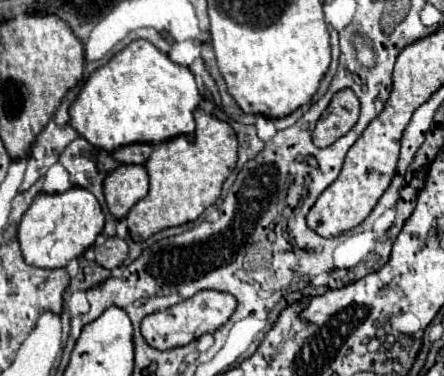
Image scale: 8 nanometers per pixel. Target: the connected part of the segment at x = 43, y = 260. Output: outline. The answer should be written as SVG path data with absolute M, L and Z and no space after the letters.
M72 187L64 193L38 193L22 215L18 225L18 243L24 255L24 261L42 269L64 267L70 259L80 257L102 233L104 229L104 213L96 197L86 191Z

